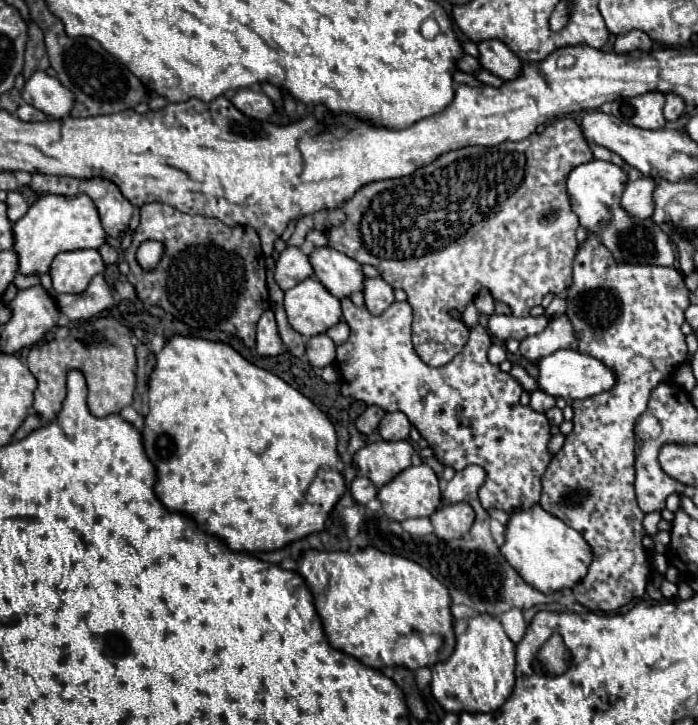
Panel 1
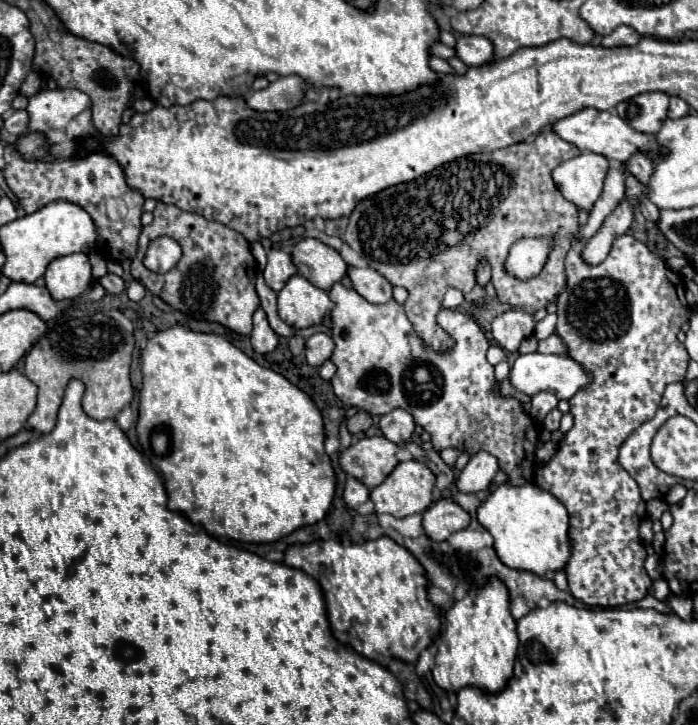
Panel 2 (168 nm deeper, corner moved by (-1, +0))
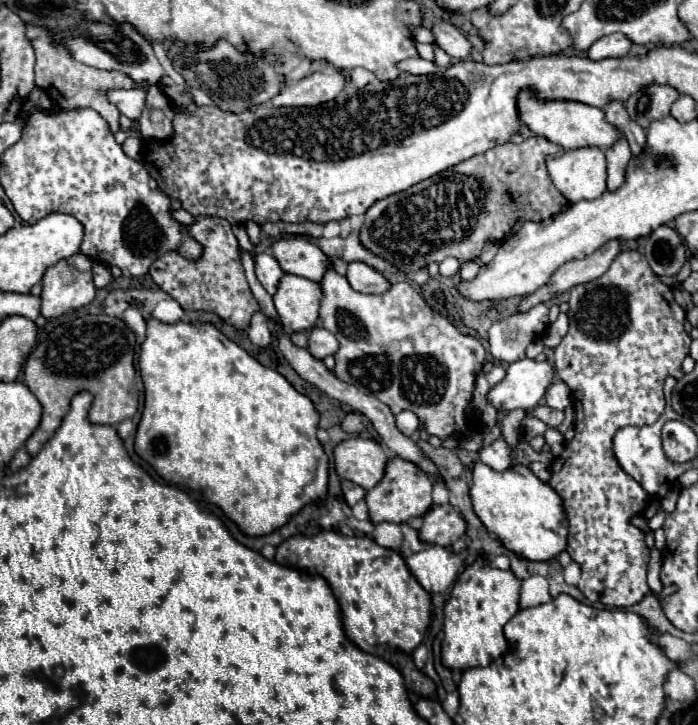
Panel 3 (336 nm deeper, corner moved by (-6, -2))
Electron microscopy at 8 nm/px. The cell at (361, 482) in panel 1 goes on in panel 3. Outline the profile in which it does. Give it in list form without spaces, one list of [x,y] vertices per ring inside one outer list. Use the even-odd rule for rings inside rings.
[[[342,481],[342,493],[344,493],[344,499],[346,499],[346,503],[348,503],[350,507],[354,507],[354,505],[356,505],[358,501],[362,501],[364,495],[366,495],[366,491],[364,491],[360,485],[352,483],[352,481]]]

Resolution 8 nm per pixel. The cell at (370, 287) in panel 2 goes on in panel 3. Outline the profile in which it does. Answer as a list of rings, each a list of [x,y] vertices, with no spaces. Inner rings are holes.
[[[358,261],[348,263],[346,279],[352,285],[352,289],[360,291],[360,293],[378,293],[378,295],[382,295],[390,289],[388,279],[380,271],[368,267],[366,263],[358,263]]]

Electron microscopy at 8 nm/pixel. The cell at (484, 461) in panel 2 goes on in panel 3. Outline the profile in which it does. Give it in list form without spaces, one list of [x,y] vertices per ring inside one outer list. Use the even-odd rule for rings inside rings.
[[[498,439],[496,443],[492,443],[490,447],[484,447],[480,453],[478,453],[478,459],[488,465],[490,469],[496,469],[496,471],[504,471],[508,469],[512,463],[510,463],[510,447],[506,445],[504,439]]]

